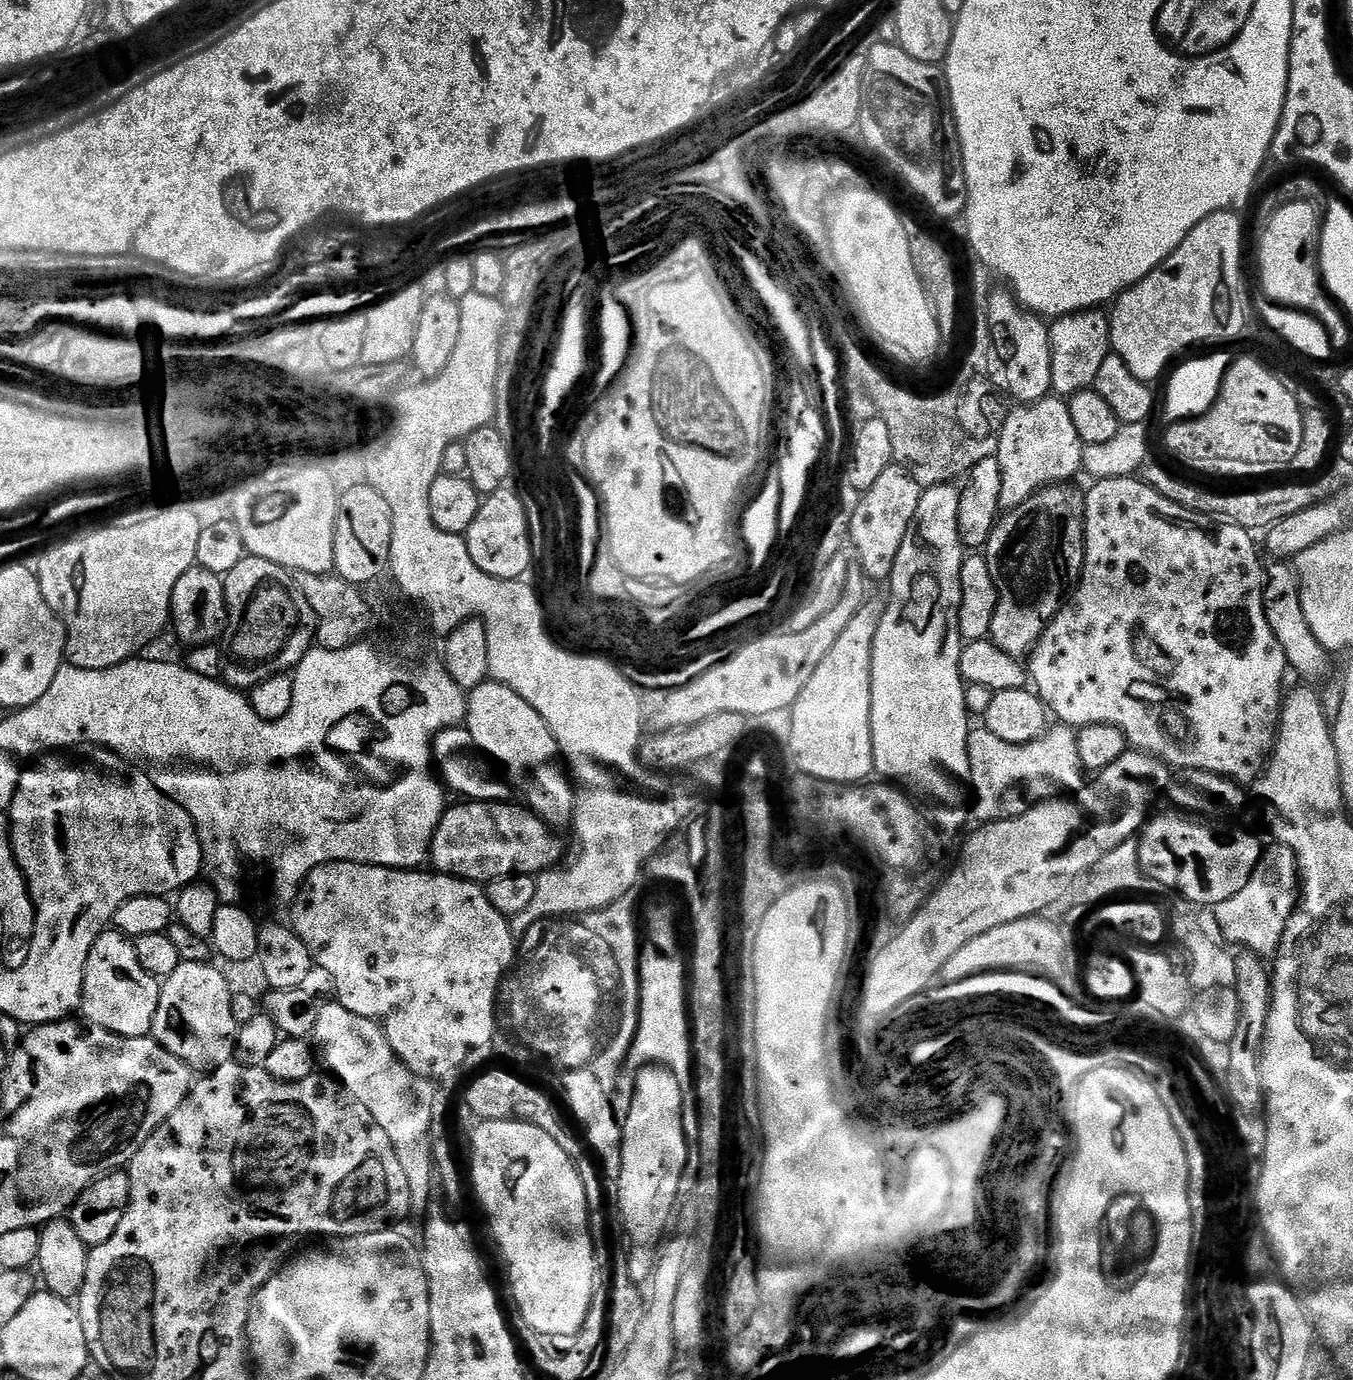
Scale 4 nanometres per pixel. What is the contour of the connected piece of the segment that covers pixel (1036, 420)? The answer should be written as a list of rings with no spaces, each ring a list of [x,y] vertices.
[[[1049,394],[1033,404],[1020,404],[1016,408],[1013,407],[1005,418],[995,455],[998,466],[1002,470],[1001,509],[1017,508],[1022,506],[1022,502],[1030,499],[1034,493],[1040,492],[1044,488],[1072,482],[1076,475],[1081,475],[1084,447],[1085,445],[1078,438],[1078,429],[1074,426],[1074,418],[1070,418],[1067,399]]]

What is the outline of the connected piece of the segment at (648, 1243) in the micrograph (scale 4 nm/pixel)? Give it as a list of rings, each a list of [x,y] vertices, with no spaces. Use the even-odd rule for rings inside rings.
[[[647,1066],[636,1072],[632,1098],[627,1101],[629,1112],[622,1120],[616,1196],[620,1199],[620,1220],[624,1223],[624,1232],[632,1243],[626,1271],[638,1286],[643,1285],[643,1280],[645,1283],[652,1279],[658,1255],[656,1247],[665,1239],[677,1211],[676,1199],[682,1195],[679,1183],[682,1172],[687,1169],[687,1138],[683,1132],[686,1097],[675,1074],[671,1067],[659,1066]]]

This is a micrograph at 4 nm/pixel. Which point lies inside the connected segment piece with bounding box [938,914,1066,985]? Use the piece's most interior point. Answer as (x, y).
(1033, 942)

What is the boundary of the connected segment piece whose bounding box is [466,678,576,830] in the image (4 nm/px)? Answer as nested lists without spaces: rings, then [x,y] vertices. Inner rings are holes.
[[[491,678],[471,689],[467,697],[466,727],[470,738],[474,738],[476,747],[489,761],[508,767],[507,779],[515,791],[517,788],[524,792],[528,799],[528,811],[533,812],[553,830],[564,827],[567,829],[572,823],[576,793],[569,773],[558,759],[560,747],[556,744],[556,735],[552,733],[542,714],[538,714],[538,710],[534,710],[534,706],[530,706],[526,698],[510,690],[510,686]]]

